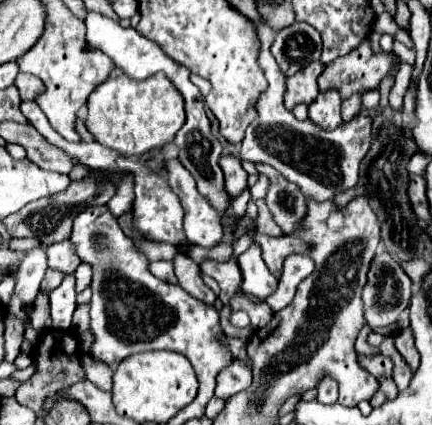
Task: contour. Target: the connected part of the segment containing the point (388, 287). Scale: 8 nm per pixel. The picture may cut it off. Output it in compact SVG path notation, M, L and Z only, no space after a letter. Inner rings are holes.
M379 251L369 267L367 273L367 283L363 287L363 315L365 315L365 325L371 329L381 327L381 325L391 325L399 319L399 315L409 307L411 301L411 279L403 271L401 263L395 261L387 251Z

